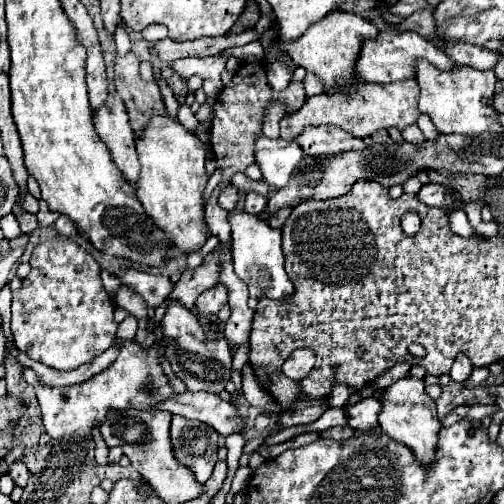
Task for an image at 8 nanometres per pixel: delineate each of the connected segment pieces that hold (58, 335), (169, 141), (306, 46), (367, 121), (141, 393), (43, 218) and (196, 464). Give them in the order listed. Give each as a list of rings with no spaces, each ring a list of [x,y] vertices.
[[[57,236],[53,240],[37,244],[29,264],[31,272],[23,280],[21,290],[13,294],[11,304],[11,330],[17,350],[25,352],[31,360],[37,360],[55,370],[71,370],[103,354],[115,342],[117,324],[113,322],[113,308],[101,284],[101,268],[93,260],[93,256],[77,246],[71,238]]]
[[[153,116],[145,134],[137,140],[137,154],[141,162],[141,176],[135,190],[147,216],[165,232],[167,238],[171,238],[175,250],[185,254],[199,250],[209,238],[203,204],[207,184],[205,144],[197,136],[189,134],[177,120],[171,120],[169,116]]]
[[[333,12],[331,16],[325,16],[321,22],[313,24],[311,28],[307,28],[307,32],[291,42],[291,44],[275,44],[273,50],[269,52],[271,56],[267,56],[269,60],[275,60],[275,54],[287,54],[289,58],[293,58],[293,62],[301,68],[305,68],[307,72],[315,74],[325,92],[327,94],[351,94],[353,86],[361,84],[361,80],[357,78],[357,60],[363,48],[365,40],[373,40],[377,38],[379,30],[375,26],[371,26],[365,18],[351,14],[351,12]]]
[[[401,80],[393,84],[363,84],[355,96],[327,96],[319,94],[313,98],[307,98],[303,108],[295,112],[295,116],[285,116],[281,120],[281,138],[283,140],[295,140],[307,126],[337,126],[355,138],[367,138],[373,136],[377,130],[385,128],[397,128],[405,130],[407,126],[415,124],[421,112],[417,110],[417,98],[419,98],[419,84],[417,80]]]
[[[165,336],[159,342],[155,342],[149,350],[145,350],[135,340],[117,338],[117,344],[119,344],[119,354],[115,362],[107,370],[99,372],[97,376],[93,376],[91,380],[83,384],[73,384],[73,386],[63,386],[63,388],[41,386],[35,371],[21,366],[23,379],[37,391],[43,424],[51,438],[63,438],[63,436],[73,436],[73,434],[93,436],[91,434],[93,426],[101,426],[101,422],[111,410],[129,410],[129,408],[153,410],[157,408],[157,404],[161,404],[163,400],[175,394],[169,378],[165,376],[161,368],[161,360],[167,358],[165,352],[169,346]]]
[[[41,198],[39,200],[39,212],[37,212],[37,218],[39,218],[39,226],[51,226],[55,220],[57,220],[57,212],[51,212],[49,210],[49,206],[47,206],[47,202]]]
[[[173,416],[171,440],[175,454],[195,472],[199,482],[205,482],[213,472],[217,462],[217,438],[219,434],[211,426]]]

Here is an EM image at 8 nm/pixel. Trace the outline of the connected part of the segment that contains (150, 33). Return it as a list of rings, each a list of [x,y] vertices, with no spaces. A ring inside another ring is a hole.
[[[153,24],[153,26],[147,26],[141,34],[143,34],[145,40],[157,42],[157,40],[165,40],[165,38],[167,38],[167,28],[163,28],[163,26],[159,26],[159,24]]]

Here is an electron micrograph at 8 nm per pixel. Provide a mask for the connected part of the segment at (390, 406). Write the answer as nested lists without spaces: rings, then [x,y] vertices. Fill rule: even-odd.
[[[401,378],[395,384],[391,384],[385,392],[385,396],[381,398],[383,410],[379,414],[379,426],[381,430],[395,442],[405,444],[407,448],[411,448],[415,460],[425,466],[431,468],[435,462],[435,454],[437,454],[437,440],[439,440],[439,430],[441,430],[441,422],[437,420],[437,410],[435,410],[435,402],[427,396],[425,386],[419,378]]]

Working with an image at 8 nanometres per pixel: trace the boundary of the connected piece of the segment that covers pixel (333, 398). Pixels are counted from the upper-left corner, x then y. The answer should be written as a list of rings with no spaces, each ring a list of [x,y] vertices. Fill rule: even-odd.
[[[337,384],[335,388],[333,388],[333,392],[329,395],[329,402],[332,407],[343,407],[347,402],[347,398],[349,398],[349,390],[347,388],[343,388],[341,384]]]

